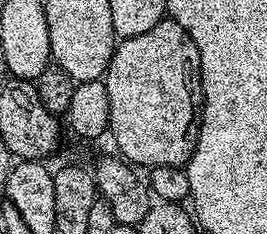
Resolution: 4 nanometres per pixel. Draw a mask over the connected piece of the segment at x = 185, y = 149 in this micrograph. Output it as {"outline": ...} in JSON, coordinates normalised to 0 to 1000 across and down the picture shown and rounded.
{"outline":[[[618,73],[528,158],[457,171],[408,261],[393,350],[408,380],[408,577],[446,624],[442,658],[536,722],[697,718],[738,637],[760,496],[753,278],[708,141]]]}

